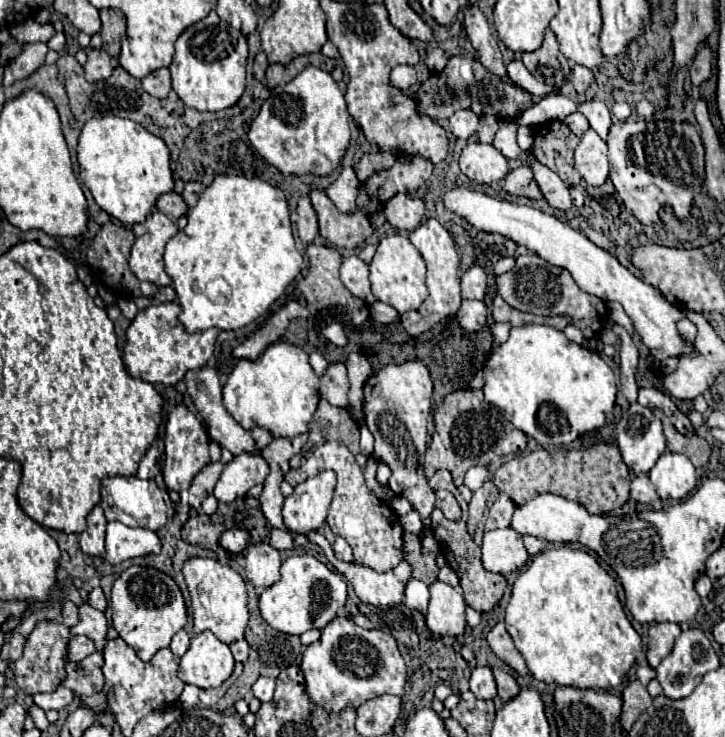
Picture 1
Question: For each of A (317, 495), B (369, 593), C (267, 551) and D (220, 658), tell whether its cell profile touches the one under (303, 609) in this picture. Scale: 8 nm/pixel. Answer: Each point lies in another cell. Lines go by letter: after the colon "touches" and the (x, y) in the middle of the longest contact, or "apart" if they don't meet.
A: apart
B: touches (342, 576)
C: touches (279, 574)
D: apart

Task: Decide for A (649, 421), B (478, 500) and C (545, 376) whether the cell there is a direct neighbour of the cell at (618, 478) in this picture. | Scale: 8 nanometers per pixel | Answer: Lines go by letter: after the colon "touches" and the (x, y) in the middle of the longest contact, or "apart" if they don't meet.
A: touches (621, 454)
B: touches (495, 485)
C: touches (553, 447)

